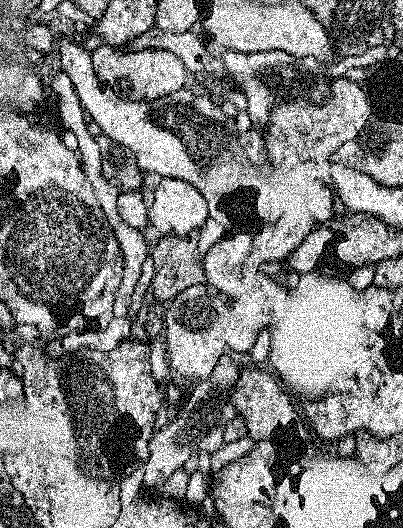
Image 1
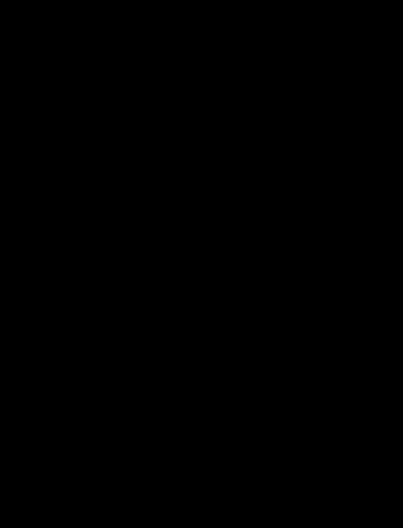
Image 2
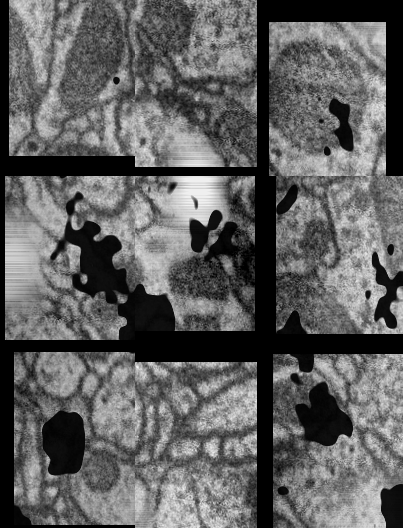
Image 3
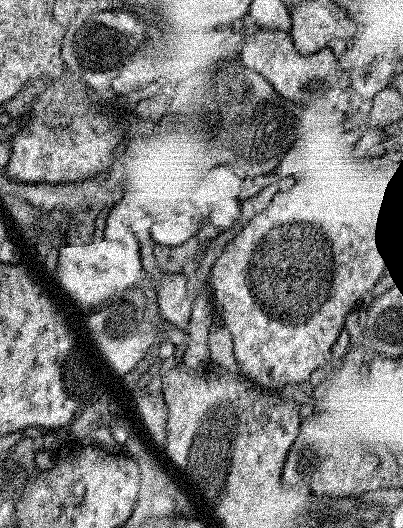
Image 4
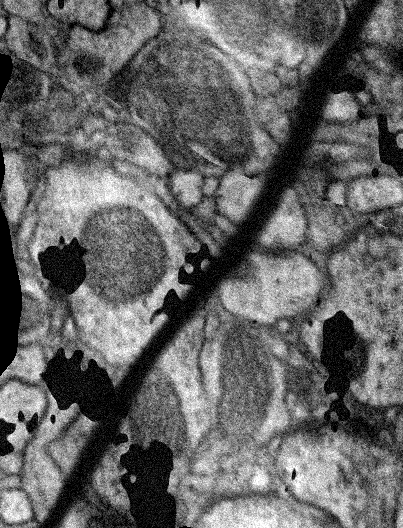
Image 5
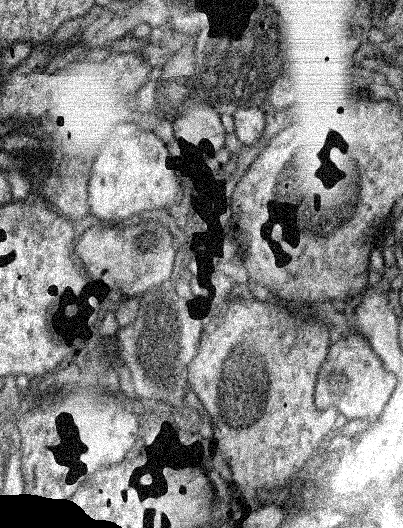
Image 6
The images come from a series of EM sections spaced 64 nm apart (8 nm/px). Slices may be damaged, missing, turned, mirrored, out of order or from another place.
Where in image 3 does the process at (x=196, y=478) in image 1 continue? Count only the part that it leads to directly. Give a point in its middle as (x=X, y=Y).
(x=92, y=139)

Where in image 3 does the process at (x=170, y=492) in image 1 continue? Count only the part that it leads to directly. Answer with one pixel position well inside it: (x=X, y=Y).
(x=80, y=122)

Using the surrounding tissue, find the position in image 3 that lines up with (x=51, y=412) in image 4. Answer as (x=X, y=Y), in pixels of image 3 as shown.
(x=194, y=67)

